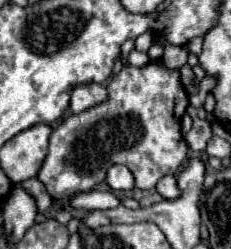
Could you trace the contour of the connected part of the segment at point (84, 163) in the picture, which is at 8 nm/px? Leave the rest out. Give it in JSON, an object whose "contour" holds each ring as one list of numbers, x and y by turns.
{"contour":[[152,60,142,68,132,68,132,66,124,66,108,84,108,98,116,102,118,108,118,116,108,116,106,110,102,112,84,112,80,116,72,114,68,116,50,136,50,146,48,146,48,154,44,158,44,164,38,172,38,180,46,186,48,192,52,192,52,182,54,178,68,170,68,162,70,168,78,170,82,176,82,190,92,190,94,186,98,186,100,182,106,180,106,172,110,166,114,164,124,164,130,168,130,172,134,174,136,180,136,188,142,190,150,190,156,186,156,182,166,176,166,174,176,174,180,164,188,158,188,146,184,142,182,136,182,116,188,108,188,94,182,86,180,80,180,70,170,70,162,64,162,60]]}

